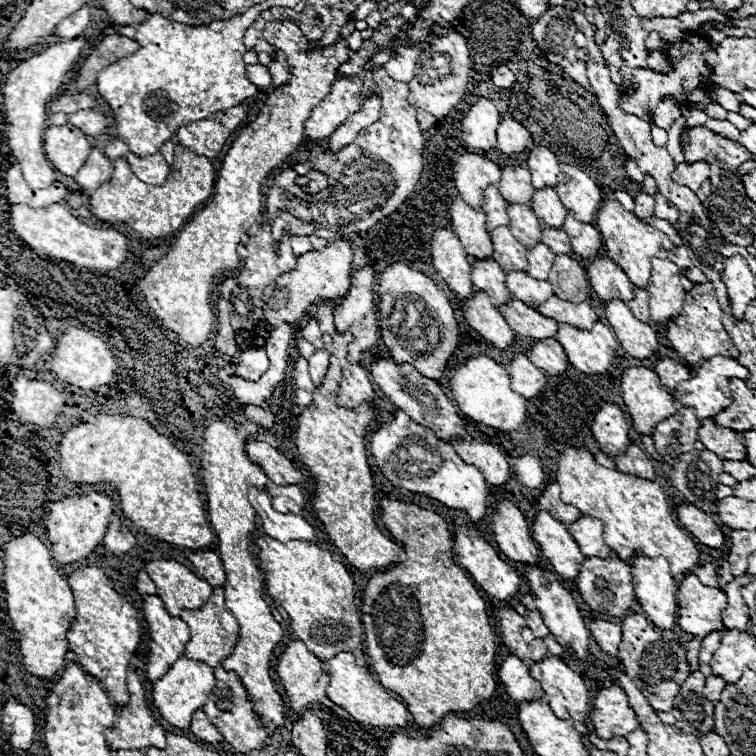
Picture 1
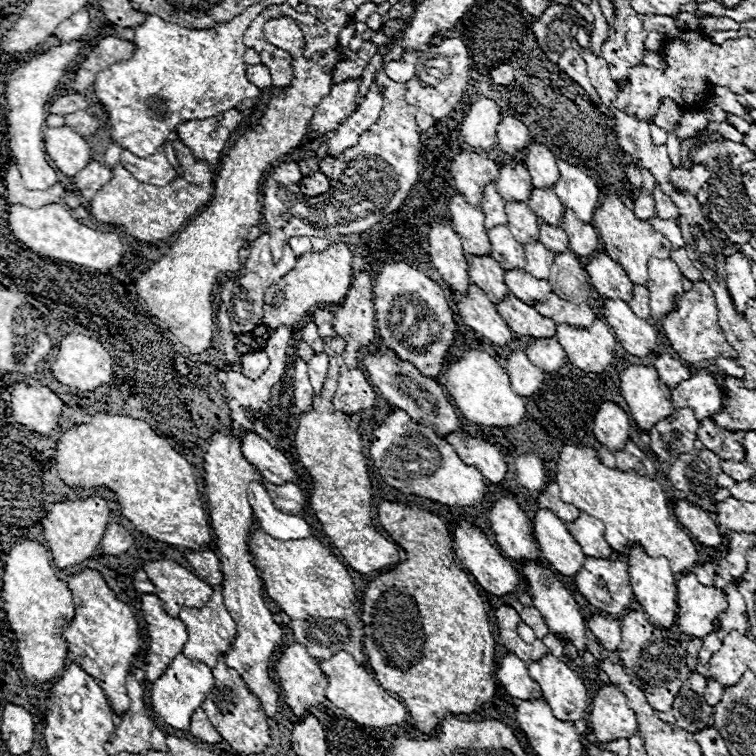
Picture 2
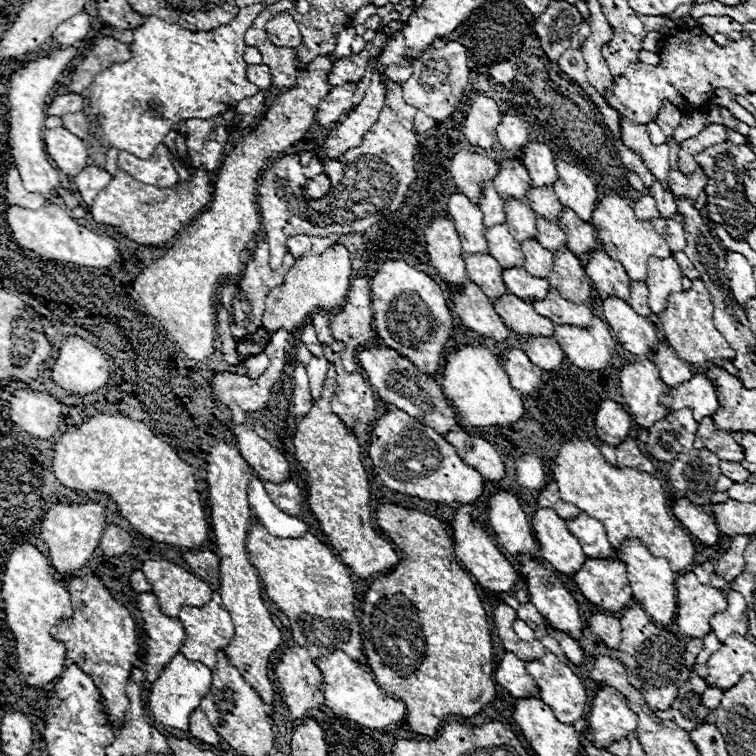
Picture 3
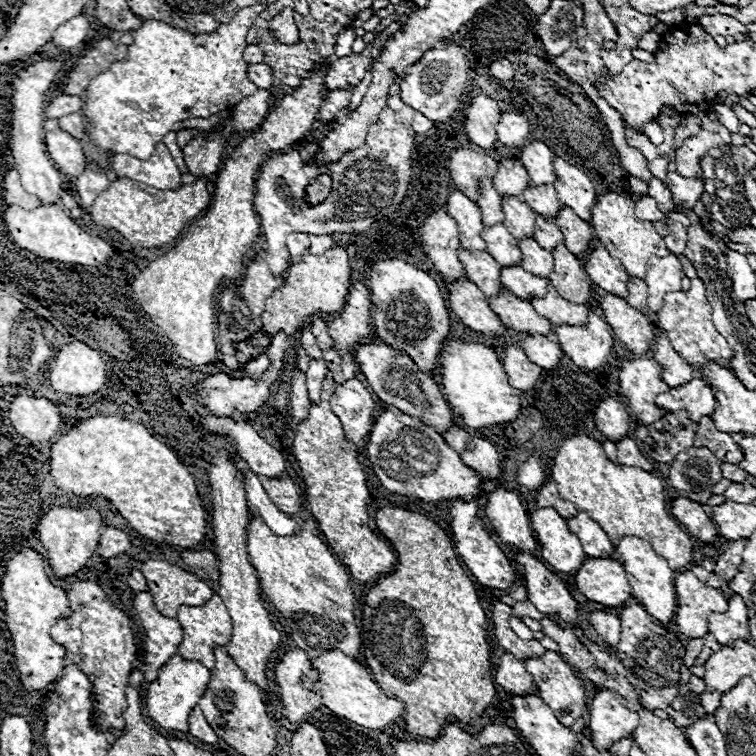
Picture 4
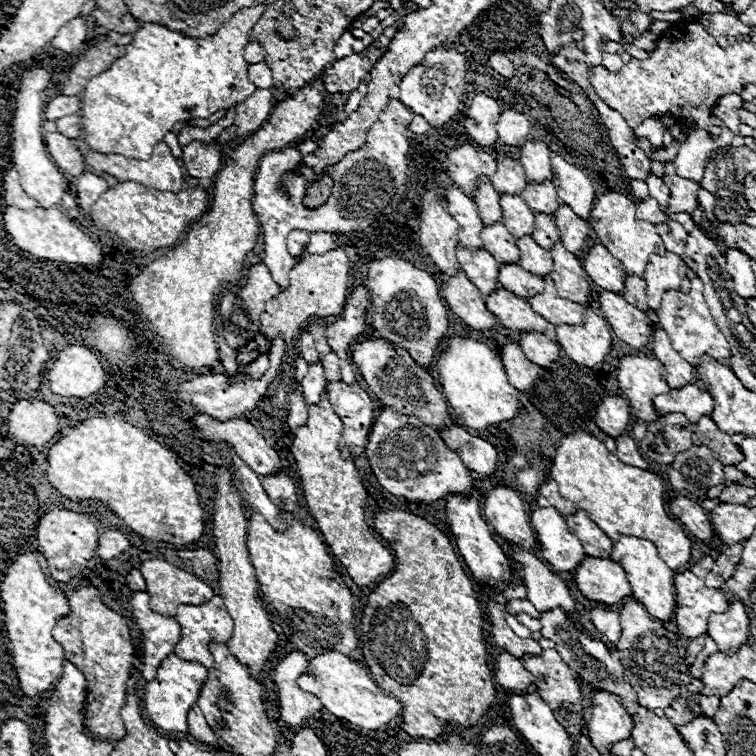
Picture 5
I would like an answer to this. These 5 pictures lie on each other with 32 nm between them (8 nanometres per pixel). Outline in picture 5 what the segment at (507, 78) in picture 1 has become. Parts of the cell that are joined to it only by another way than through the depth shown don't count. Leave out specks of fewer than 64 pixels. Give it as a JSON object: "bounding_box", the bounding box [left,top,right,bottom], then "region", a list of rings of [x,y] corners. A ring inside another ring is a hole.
{"bounding_box":[490,52,514,78],"region":[[[494,52],[494,54],[490,56],[490,66],[491,68],[494,68],[496,72],[500,72],[500,75],[505,78],[511,78],[514,76],[513,64],[508,58],[506,58],[506,54]]]}

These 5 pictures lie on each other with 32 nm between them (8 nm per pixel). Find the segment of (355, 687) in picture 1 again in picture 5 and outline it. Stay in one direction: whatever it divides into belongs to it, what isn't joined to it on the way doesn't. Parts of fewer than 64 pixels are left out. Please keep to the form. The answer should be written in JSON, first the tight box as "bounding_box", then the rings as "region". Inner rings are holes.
{"bounding_box":[298,652,402,730],"region":[[[326,652],[312,658],[308,662],[308,672],[298,678],[298,686],[304,692],[310,692],[320,698],[322,706],[330,714],[350,722],[356,728],[378,730],[380,726],[394,720],[402,710],[402,704],[396,698],[386,696],[386,692],[368,676],[366,668],[362,668],[358,662],[350,660],[340,652]]]}

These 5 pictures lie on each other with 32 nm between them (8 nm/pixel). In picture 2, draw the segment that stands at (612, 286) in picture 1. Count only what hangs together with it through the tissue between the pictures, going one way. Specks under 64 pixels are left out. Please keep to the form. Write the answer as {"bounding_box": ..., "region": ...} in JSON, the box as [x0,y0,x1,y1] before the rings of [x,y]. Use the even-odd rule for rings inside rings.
{"bounding_box":[584,252,632,302],"region":[[[596,252],[584,268],[598,294],[602,294],[604,298],[620,298],[626,302],[630,300],[632,282],[626,276],[624,268],[608,254]]]}

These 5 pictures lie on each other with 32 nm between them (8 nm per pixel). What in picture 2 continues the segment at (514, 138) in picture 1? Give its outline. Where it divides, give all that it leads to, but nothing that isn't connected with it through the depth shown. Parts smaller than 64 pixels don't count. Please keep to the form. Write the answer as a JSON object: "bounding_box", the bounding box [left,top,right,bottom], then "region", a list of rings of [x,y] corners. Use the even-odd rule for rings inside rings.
{"bounding_box":[496,116,530,154],"region":[[[504,116],[496,130],[498,130],[498,146],[502,152],[510,152],[510,154],[520,152],[530,142],[528,128],[514,116]]]}

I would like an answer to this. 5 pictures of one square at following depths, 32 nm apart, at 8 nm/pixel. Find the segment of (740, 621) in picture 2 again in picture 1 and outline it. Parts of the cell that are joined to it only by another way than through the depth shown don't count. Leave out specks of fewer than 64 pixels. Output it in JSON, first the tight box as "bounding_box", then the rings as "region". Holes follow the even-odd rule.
{"bounding_box":[720,576,748,632],"region":[[[736,576],[732,582],[728,582],[724,586],[724,592],[728,596],[728,608],[720,616],[722,624],[724,624],[724,632],[734,630],[734,628],[742,628],[742,630],[748,628],[748,608],[744,604],[744,600],[738,600],[738,596],[740,596],[738,588],[742,582],[746,582],[746,580]]]}

